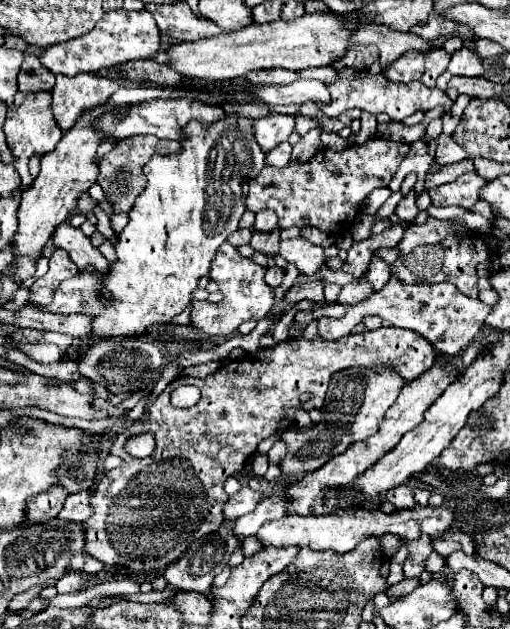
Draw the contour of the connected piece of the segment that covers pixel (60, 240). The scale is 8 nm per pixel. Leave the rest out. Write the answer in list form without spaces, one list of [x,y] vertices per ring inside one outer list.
[[[65,221],[65,223],[61,223],[61,227],[57,227],[53,237],[55,237],[53,243],[57,247],[63,247],[69,253],[69,257],[73,259],[73,263],[79,267],[77,273],[85,271],[87,267],[93,267],[93,271],[97,275],[101,275],[101,277],[107,275],[111,263],[99,253],[99,249],[95,249],[91,245],[91,239],[85,237],[79,229],[71,229],[71,225]]]

